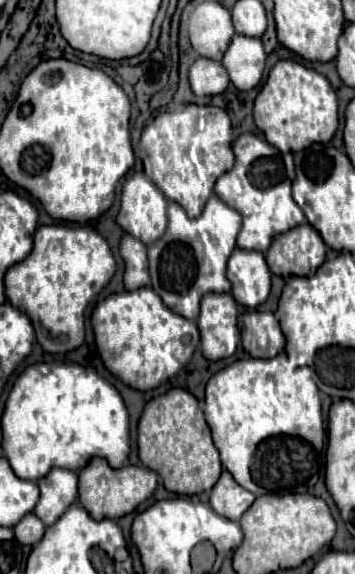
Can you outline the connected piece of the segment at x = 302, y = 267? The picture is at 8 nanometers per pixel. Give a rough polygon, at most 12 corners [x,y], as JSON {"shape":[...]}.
{"shape":[[307,222],[277,234],[265,254],[279,276],[313,276],[327,246]]}

